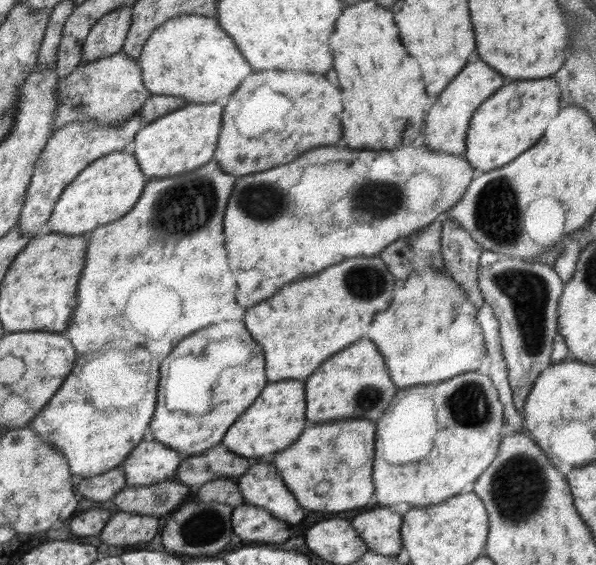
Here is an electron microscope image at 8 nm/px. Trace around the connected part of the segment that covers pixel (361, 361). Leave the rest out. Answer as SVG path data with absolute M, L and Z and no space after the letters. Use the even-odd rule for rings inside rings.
M371 339L357 341L353 349L345 349L345 353L337 353L331 357L313 377L307 381L307 417L311 421L331 421L331 419L347 419L347 417L365 417L377 421L383 411L395 399L397 387L389 377L389 369L385 357L379 353L377 345Z

